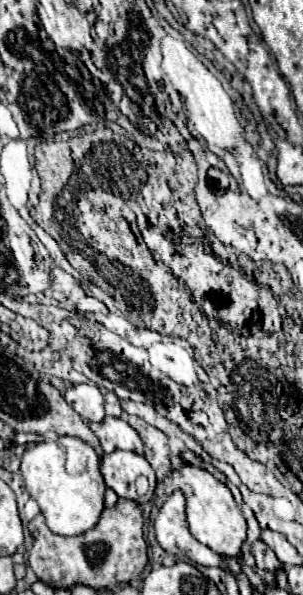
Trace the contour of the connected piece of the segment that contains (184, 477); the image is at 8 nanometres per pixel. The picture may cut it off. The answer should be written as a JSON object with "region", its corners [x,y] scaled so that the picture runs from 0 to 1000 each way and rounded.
{"region":[[[597,776],[591,787],[564,790],[545,807],[545,834],[571,830],[578,824],[597,824],[617,840],[617,881],[624,894],[637,904],[650,904],[663,914],[690,918],[729,934],[769,934],[782,938],[795,928],[795,914],[809,911],[809,894],[815,894],[815,877],[802,871],[795,854],[769,840],[762,824],[723,810],[696,793],[670,790],[663,783],[637,783],[617,776]]]}

